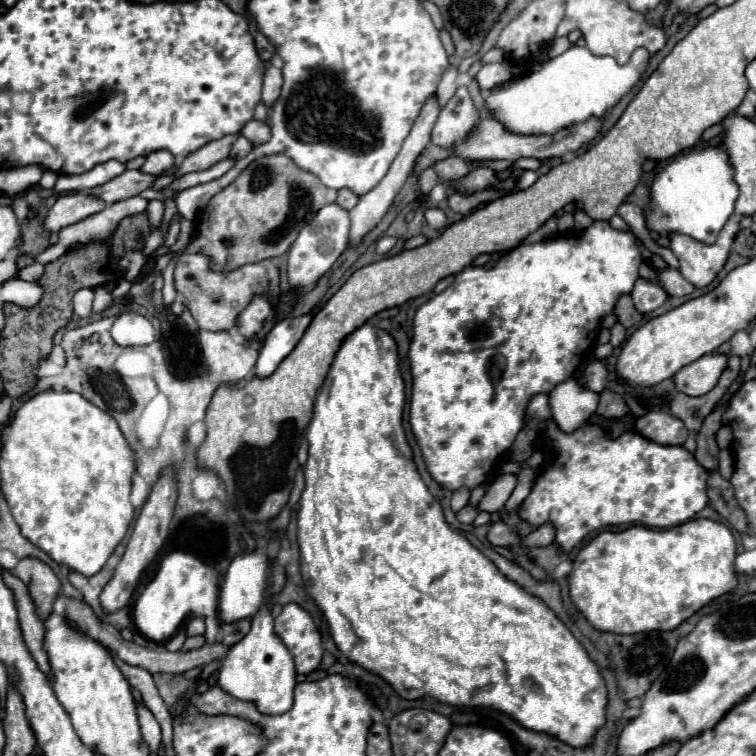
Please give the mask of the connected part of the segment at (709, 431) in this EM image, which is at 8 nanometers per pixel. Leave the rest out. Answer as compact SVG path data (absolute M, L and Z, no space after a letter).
M727 404L717 406L703 422L699 434L697 434L697 450L695 450L695 458L697 462L705 468L705 470L717 470L717 456L719 456L719 446L715 440L717 430L723 426L723 412L725 412Z

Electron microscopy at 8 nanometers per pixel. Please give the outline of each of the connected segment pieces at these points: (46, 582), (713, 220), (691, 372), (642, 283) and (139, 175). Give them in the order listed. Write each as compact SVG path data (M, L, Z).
M23 558L13 570L13 574L27 584L33 604L37 608L37 616L41 620L47 620L53 612L53 602L61 592L59 578L47 564L35 558Z
M723 144L695 146L691 152L665 164L653 178L645 222L657 234L685 234L703 244L715 244L719 232L735 212L739 188L733 180L733 166Z
M705 354L699 360L681 368L673 380L675 388L687 396L703 396L715 388L721 372L727 368L727 354Z
M639 278L631 292L631 298L633 298L635 310L639 314L647 314L647 312L657 310L667 300L667 292L661 286L655 286L655 284Z
M125 170L123 174L115 176L107 184L93 188L91 194L105 200L105 204L113 204L113 202L141 194L143 190L151 188L155 184L155 180L157 180L157 176L149 176L141 170Z

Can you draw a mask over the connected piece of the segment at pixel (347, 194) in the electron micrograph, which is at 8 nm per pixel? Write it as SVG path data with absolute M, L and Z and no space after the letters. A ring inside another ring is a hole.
M341 188L339 190L339 196L337 196L337 204L341 206L341 208L345 208L345 210L351 210L355 204L357 204L357 196L351 192L351 190L347 190L347 188Z

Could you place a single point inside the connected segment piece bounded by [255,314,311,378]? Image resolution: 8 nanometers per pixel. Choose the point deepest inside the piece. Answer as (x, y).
(280, 342)

